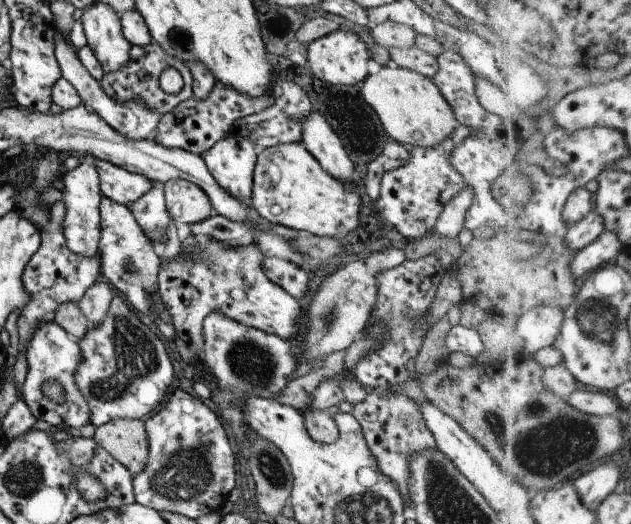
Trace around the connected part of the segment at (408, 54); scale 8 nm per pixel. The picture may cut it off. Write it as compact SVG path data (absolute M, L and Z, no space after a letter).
M416 46L388 50L391 56L391 63L398 67L417 72L429 79L432 79L438 72L439 64L436 56L432 53L424 52Z

